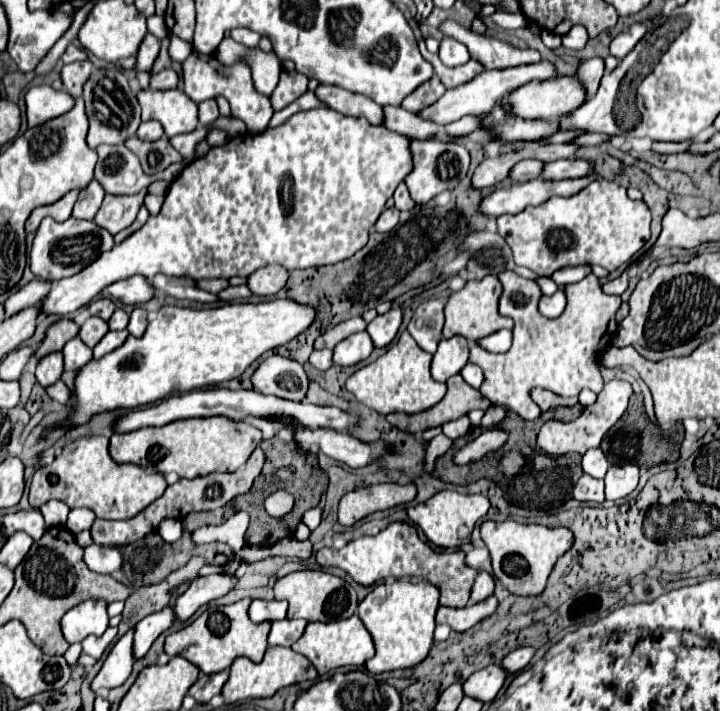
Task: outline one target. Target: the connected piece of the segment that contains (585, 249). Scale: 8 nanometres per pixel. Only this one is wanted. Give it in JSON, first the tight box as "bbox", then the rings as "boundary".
{"bbox":[498,178,650,276],"boundary":[[[600,178],[574,196],[550,198],[520,214],[500,216],[498,234],[512,248],[514,262],[530,268],[538,276],[552,276],[564,266],[578,264],[598,264],[608,272],[614,272],[650,238],[650,210],[642,200],[630,200],[624,186]]]}

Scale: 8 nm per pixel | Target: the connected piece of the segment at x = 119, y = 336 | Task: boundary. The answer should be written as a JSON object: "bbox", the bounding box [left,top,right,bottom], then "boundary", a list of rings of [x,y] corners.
{"bbox":[94,330,128,358],"boundary":[[[110,330],[102,338],[102,342],[98,342],[98,346],[94,346],[94,358],[102,358],[104,354],[108,354],[108,352],[116,350],[118,346],[122,346],[126,336],[128,336],[128,330]]]}

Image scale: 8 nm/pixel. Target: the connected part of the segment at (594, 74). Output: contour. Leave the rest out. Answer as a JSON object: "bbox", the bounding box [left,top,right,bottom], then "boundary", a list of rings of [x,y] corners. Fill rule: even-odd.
{"bbox":[578,56,604,98],"boundary":[[[598,56],[586,60],[578,68],[578,80],[584,84],[584,88],[588,92],[588,98],[592,98],[596,94],[598,84],[600,84],[600,78],[602,78],[602,72],[604,72],[604,60],[598,58]]]}

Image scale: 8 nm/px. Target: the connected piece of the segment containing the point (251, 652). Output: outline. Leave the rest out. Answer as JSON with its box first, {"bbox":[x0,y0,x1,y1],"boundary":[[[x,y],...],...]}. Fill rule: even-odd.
{"bbox":[164,598,270,674],"boundary":[[[250,598],[238,600],[230,606],[208,608],[192,624],[166,636],[164,652],[168,656],[182,656],[190,660],[204,674],[216,674],[216,672],[228,670],[234,658],[238,656],[246,656],[252,662],[260,662],[266,652],[266,638],[268,638],[270,622],[254,624],[248,618],[248,606],[250,606]]]}

